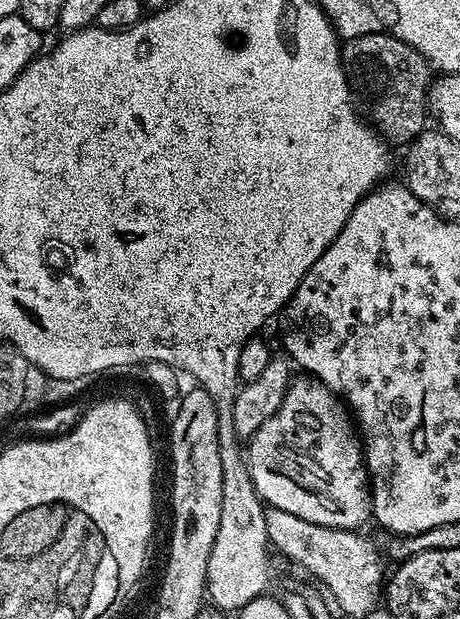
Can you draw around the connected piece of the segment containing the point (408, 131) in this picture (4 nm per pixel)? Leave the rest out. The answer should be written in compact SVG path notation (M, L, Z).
M386 32L357 36L345 41L341 50L347 77L353 91L362 95L362 100L370 111L369 119L373 127L391 145L409 145L428 124L432 66L426 61L424 54L408 46L408 42L400 42L400 38L389 36Z

